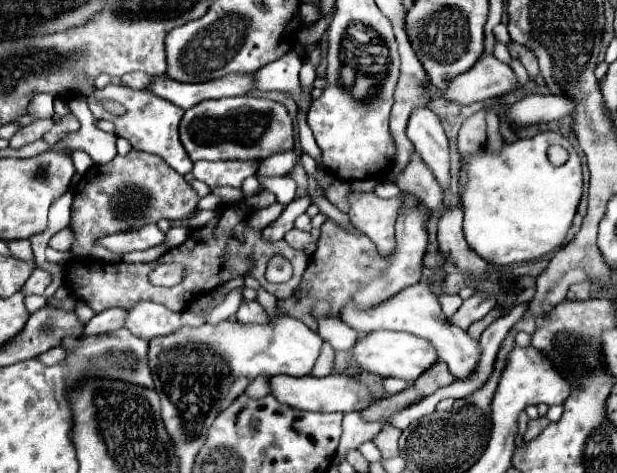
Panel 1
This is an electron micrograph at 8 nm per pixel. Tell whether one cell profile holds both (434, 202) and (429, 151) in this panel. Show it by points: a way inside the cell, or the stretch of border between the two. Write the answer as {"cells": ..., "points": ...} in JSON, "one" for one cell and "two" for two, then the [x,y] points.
{"cells":"two","points":[[415,153],[418,153],[420,155],[420,158],[424,161],[424,164],[434,173],[436,180],[441,184],[441,187],[444,189]]}

